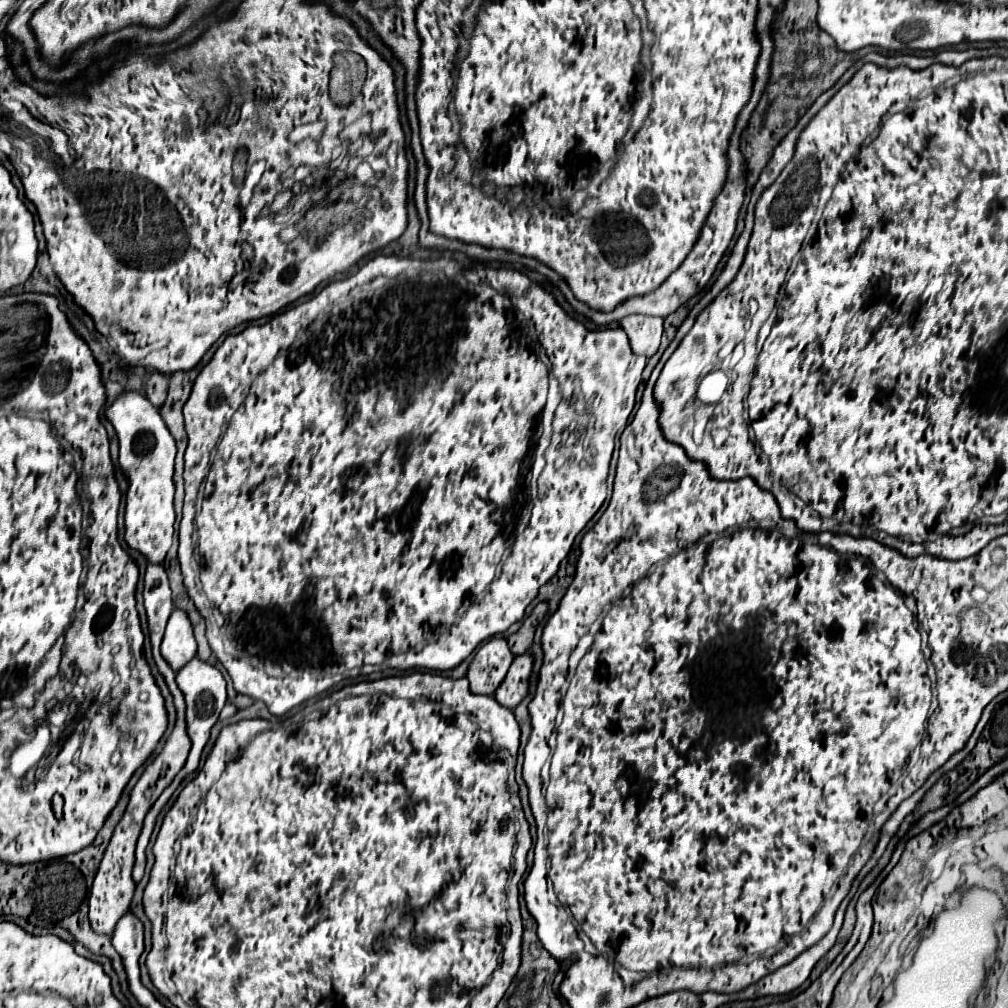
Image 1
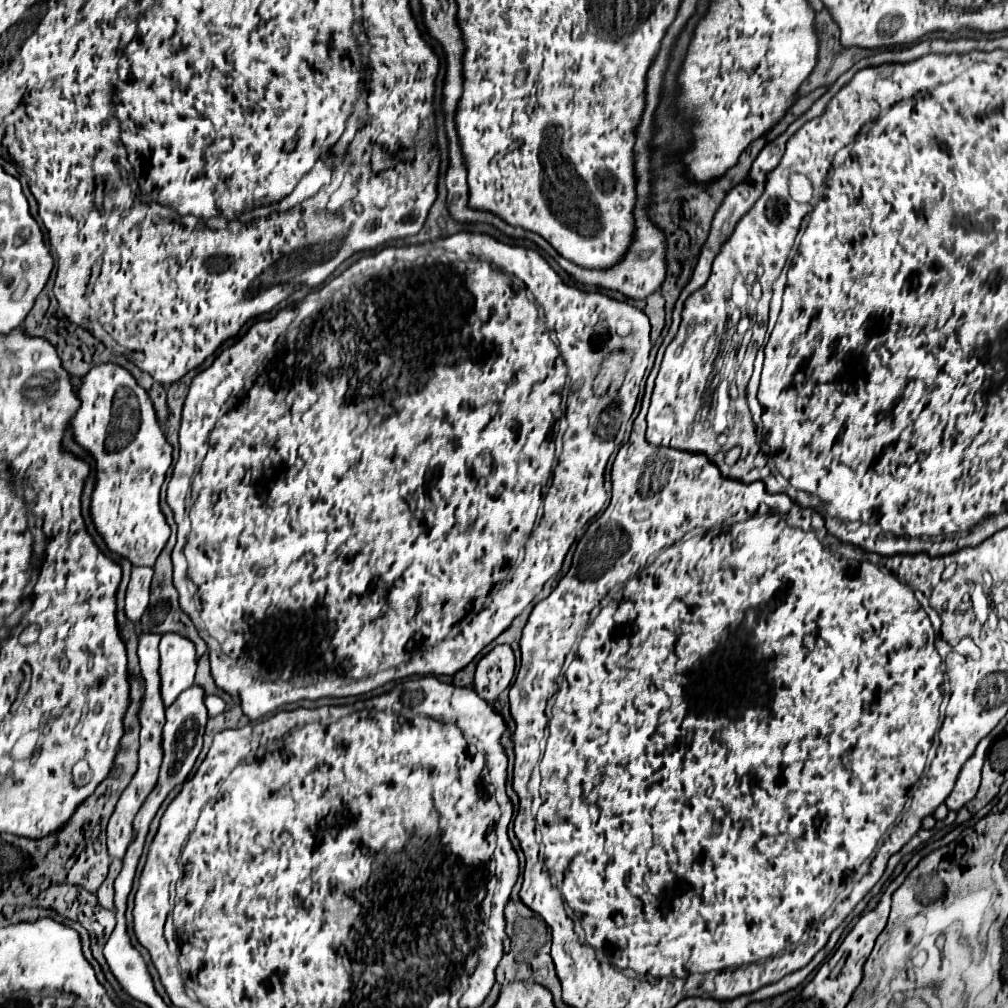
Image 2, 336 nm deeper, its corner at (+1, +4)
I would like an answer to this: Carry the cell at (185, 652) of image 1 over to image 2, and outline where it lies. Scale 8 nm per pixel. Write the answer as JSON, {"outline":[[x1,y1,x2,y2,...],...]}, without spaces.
{"outline":[[174,632,162,634,160,640,160,674,162,674,162,700,166,706,194,684,196,650,194,644]]}

